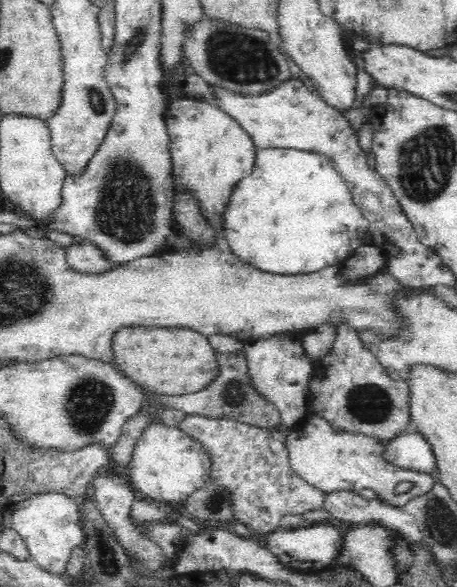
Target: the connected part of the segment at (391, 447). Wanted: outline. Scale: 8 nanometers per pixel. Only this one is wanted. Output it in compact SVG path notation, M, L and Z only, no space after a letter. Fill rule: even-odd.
M413 428L387 441L385 456L403 468L434 475L437 472L435 452L425 434Z

